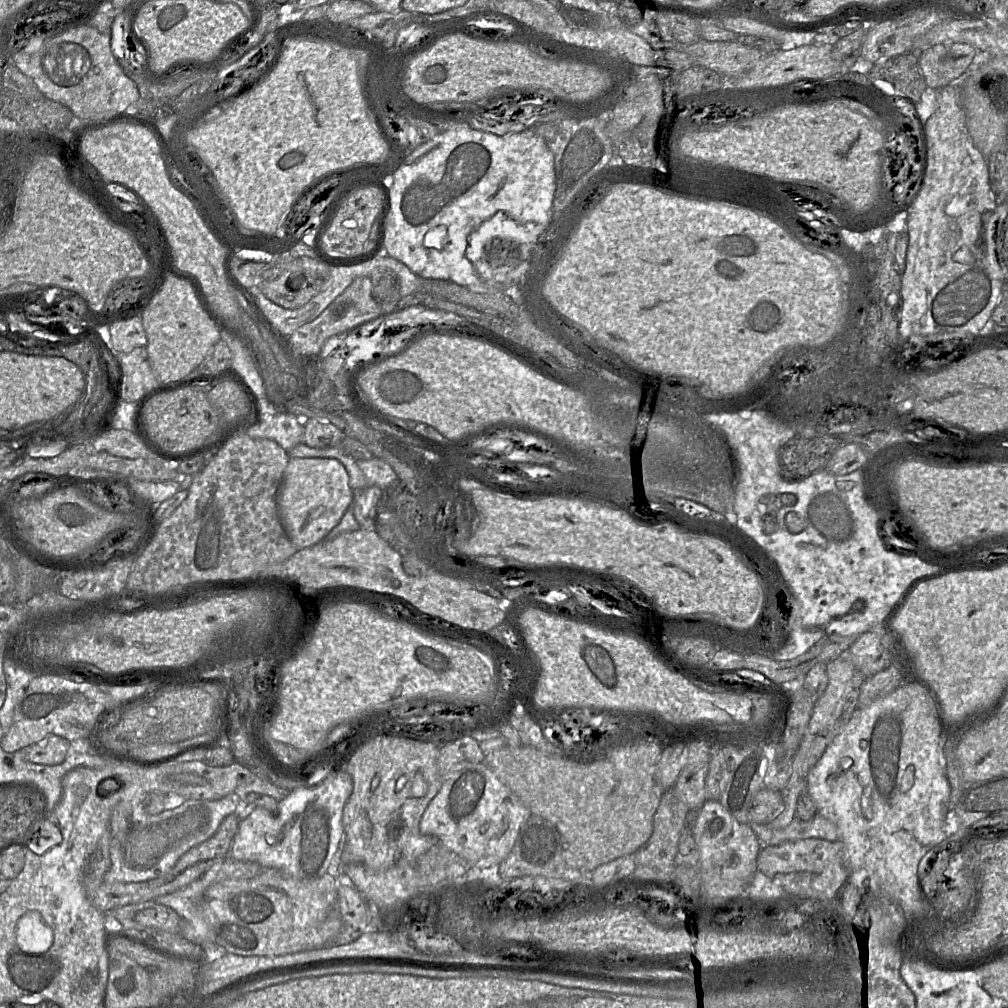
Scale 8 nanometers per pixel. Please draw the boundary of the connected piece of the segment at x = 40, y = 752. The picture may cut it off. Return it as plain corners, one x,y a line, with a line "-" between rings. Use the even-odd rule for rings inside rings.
50,735
41,741
23,748
23,757
36,764
56,765
62,763
71,742
63,737

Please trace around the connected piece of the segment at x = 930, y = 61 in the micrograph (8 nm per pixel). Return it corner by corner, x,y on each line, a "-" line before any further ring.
937,44
918,54
926,85
941,89
960,78
970,67
977,50
970,44

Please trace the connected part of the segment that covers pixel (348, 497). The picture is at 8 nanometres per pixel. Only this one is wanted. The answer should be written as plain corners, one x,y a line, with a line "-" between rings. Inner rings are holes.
290,458
278,491
278,517
297,551
311,547
335,533
335,528
353,501
349,476
336,459

